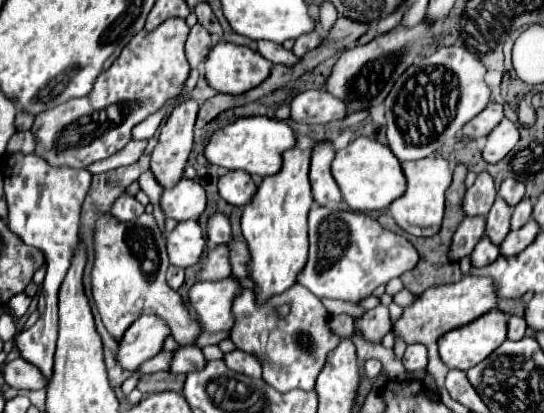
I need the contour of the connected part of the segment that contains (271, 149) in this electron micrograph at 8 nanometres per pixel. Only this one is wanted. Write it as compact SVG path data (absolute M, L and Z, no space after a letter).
M242 117L232 125L216 131L206 145L206 159L224 169L242 169L252 177L264 179L276 175L282 169L282 155L284 151L296 145L296 135L286 121L276 121L268 117Z

